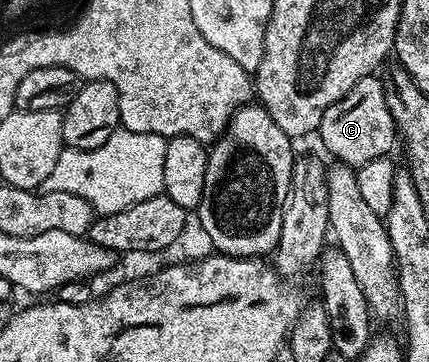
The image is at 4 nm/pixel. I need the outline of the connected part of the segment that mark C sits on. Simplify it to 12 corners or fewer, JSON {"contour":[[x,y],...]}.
{"contour":[[366,75],[321,117],[332,160],[358,169],[397,147],[387,89]]}

